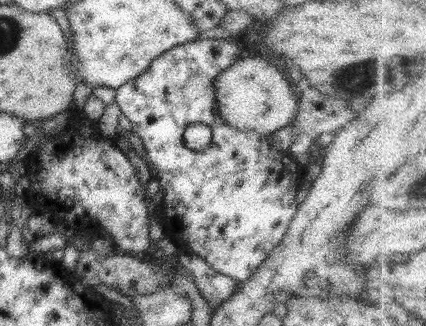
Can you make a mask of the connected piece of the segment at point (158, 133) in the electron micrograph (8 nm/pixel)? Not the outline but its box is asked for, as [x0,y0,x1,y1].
[115,39,302,282]

